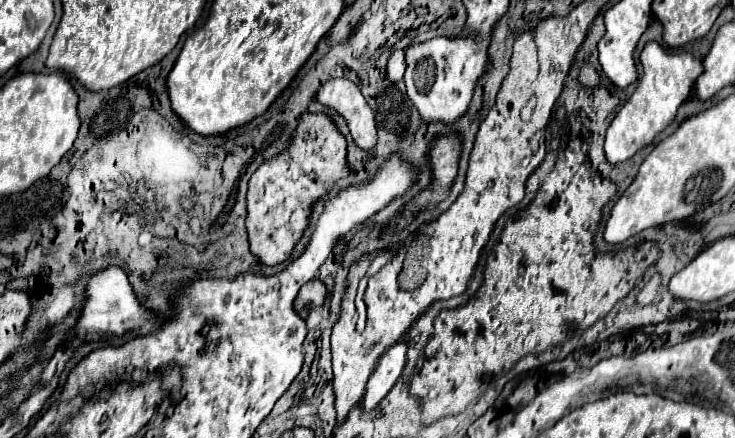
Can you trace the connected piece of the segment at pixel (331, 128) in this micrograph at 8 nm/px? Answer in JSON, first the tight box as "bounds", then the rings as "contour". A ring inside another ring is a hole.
{"bounds":[245,113,349,265],"contour":[[[303,113],[287,149],[273,159],[263,161],[251,175],[247,185],[245,226],[251,253],[257,255],[261,263],[279,265],[291,255],[307,227],[311,203],[329,191],[337,179],[349,175],[345,153],[345,137],[329,115]]]}

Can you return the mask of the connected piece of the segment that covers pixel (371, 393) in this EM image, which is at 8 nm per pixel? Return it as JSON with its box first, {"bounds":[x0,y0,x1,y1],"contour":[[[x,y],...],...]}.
{"bounds":[361,339,407,411],"contour":[[[399,339],[383,353],[383,357],[379,359],[375,371],[367,381],[367,389],[361,401],[363,411],[371,411],[391,391],[391,387],[395,385],[397,377],[405,367],[405,361],[407,361],[407,343]]]}

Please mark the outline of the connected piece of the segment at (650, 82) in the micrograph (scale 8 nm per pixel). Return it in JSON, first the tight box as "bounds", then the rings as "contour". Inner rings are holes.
{"bounds":[605,41,703,163],"contour":[[[651,41],[641,51],[643,75],[637,83],[631,99],[617,111],[611,121],[605,137],[605,155],[609,163],[623,163],[631,159],[639,149],[649,145],[661,131],[665,131],[673,119],[677,109],[693,95],[695,81],[703,71],[703,63],[699,57],[691,53],[669,53],[659,43]]]}

